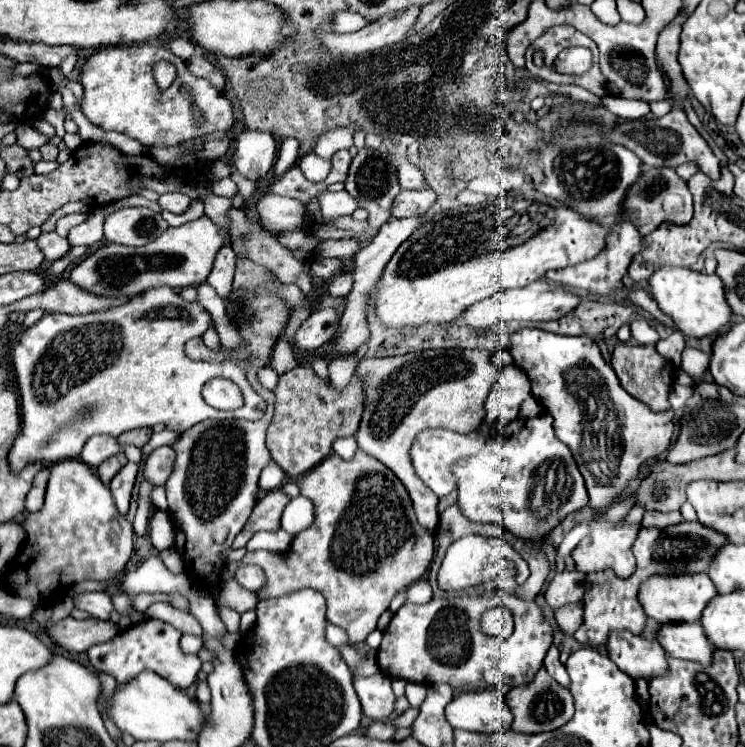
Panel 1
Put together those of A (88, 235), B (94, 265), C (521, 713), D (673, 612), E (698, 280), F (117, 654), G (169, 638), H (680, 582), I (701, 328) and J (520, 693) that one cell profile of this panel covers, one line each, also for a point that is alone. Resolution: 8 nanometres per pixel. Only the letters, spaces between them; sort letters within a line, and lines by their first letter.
A
B
C J
D H
E I
F G

